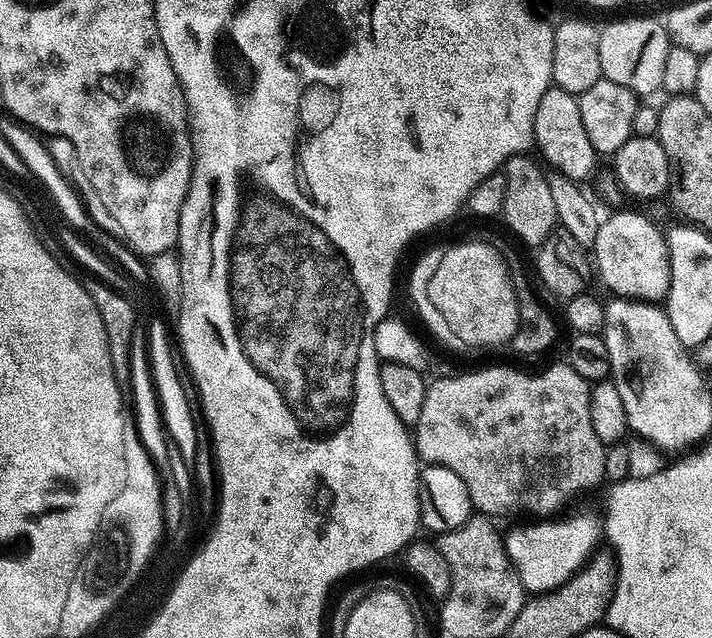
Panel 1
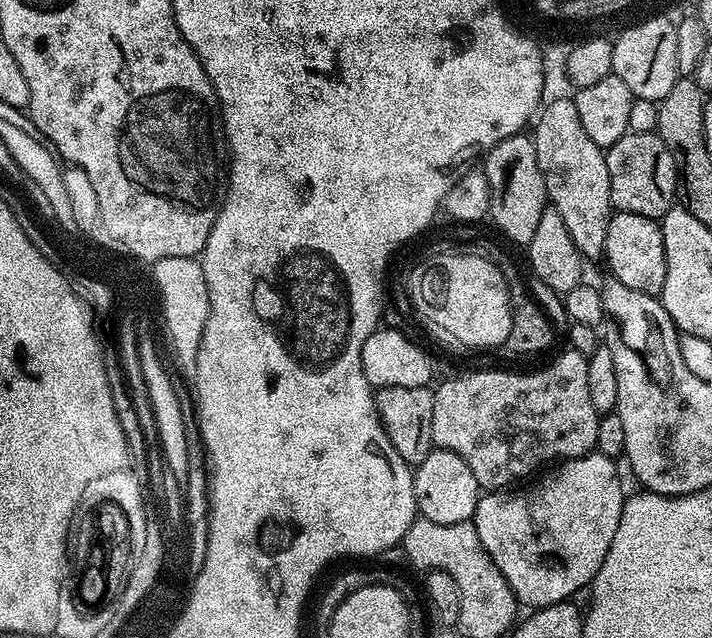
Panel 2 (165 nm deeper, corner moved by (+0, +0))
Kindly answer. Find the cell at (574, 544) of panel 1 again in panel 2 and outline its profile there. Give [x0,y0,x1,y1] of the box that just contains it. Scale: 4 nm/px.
[471,450,625,610]

